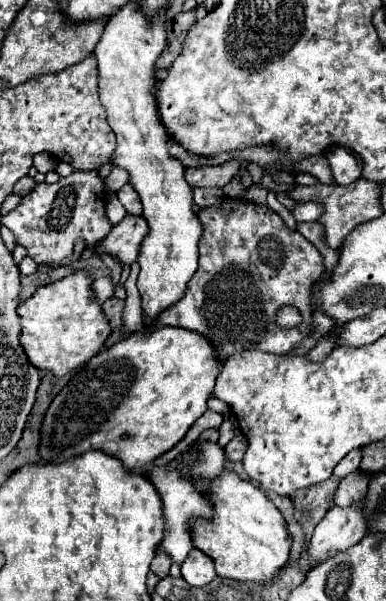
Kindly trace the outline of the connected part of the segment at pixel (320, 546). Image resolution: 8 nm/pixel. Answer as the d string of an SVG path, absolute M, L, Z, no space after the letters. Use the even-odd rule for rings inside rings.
M364 501L346 509L334 505L326 513L326 517L316 525L308 545L310 569L334 557L336 553L350 549L368 533L366 521L362 519L362 507Z

